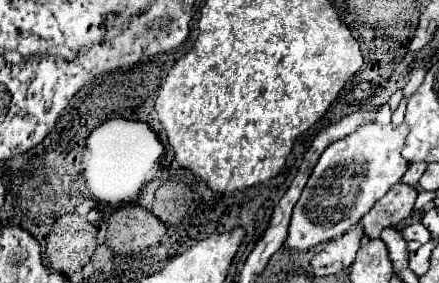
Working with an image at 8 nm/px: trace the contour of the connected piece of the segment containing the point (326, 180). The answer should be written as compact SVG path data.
M378 121L362 123L354 133L338 139L326 147L320 155L314 173L310 175L292 213L288 237L284 245L288 249L306 251L318 243L344 235L356 225L372 205L382 199L388 189L402 179L408 169L408 161L400 155L408 125L380 125Z

